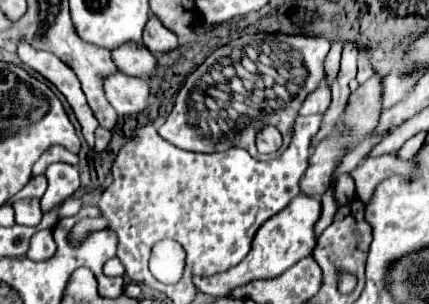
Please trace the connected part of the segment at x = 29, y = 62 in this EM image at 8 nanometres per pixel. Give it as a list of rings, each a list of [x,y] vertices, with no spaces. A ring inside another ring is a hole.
[[[26,42],[18,44],[17,54],[28,68],[42,74],[66,96],[70,108],[74,110],[74,114],[82,126],[82,136],[86,138],[88,146],[92,148],[94,146],[94,130],[98,128],[98,120],[94,118],[90,106],[86,104],[86,96],[80,88],[76,74],[68,66],[64,66],[64,62],[60,62],[56,56],[52,56],[50,52],[34,50]]]

